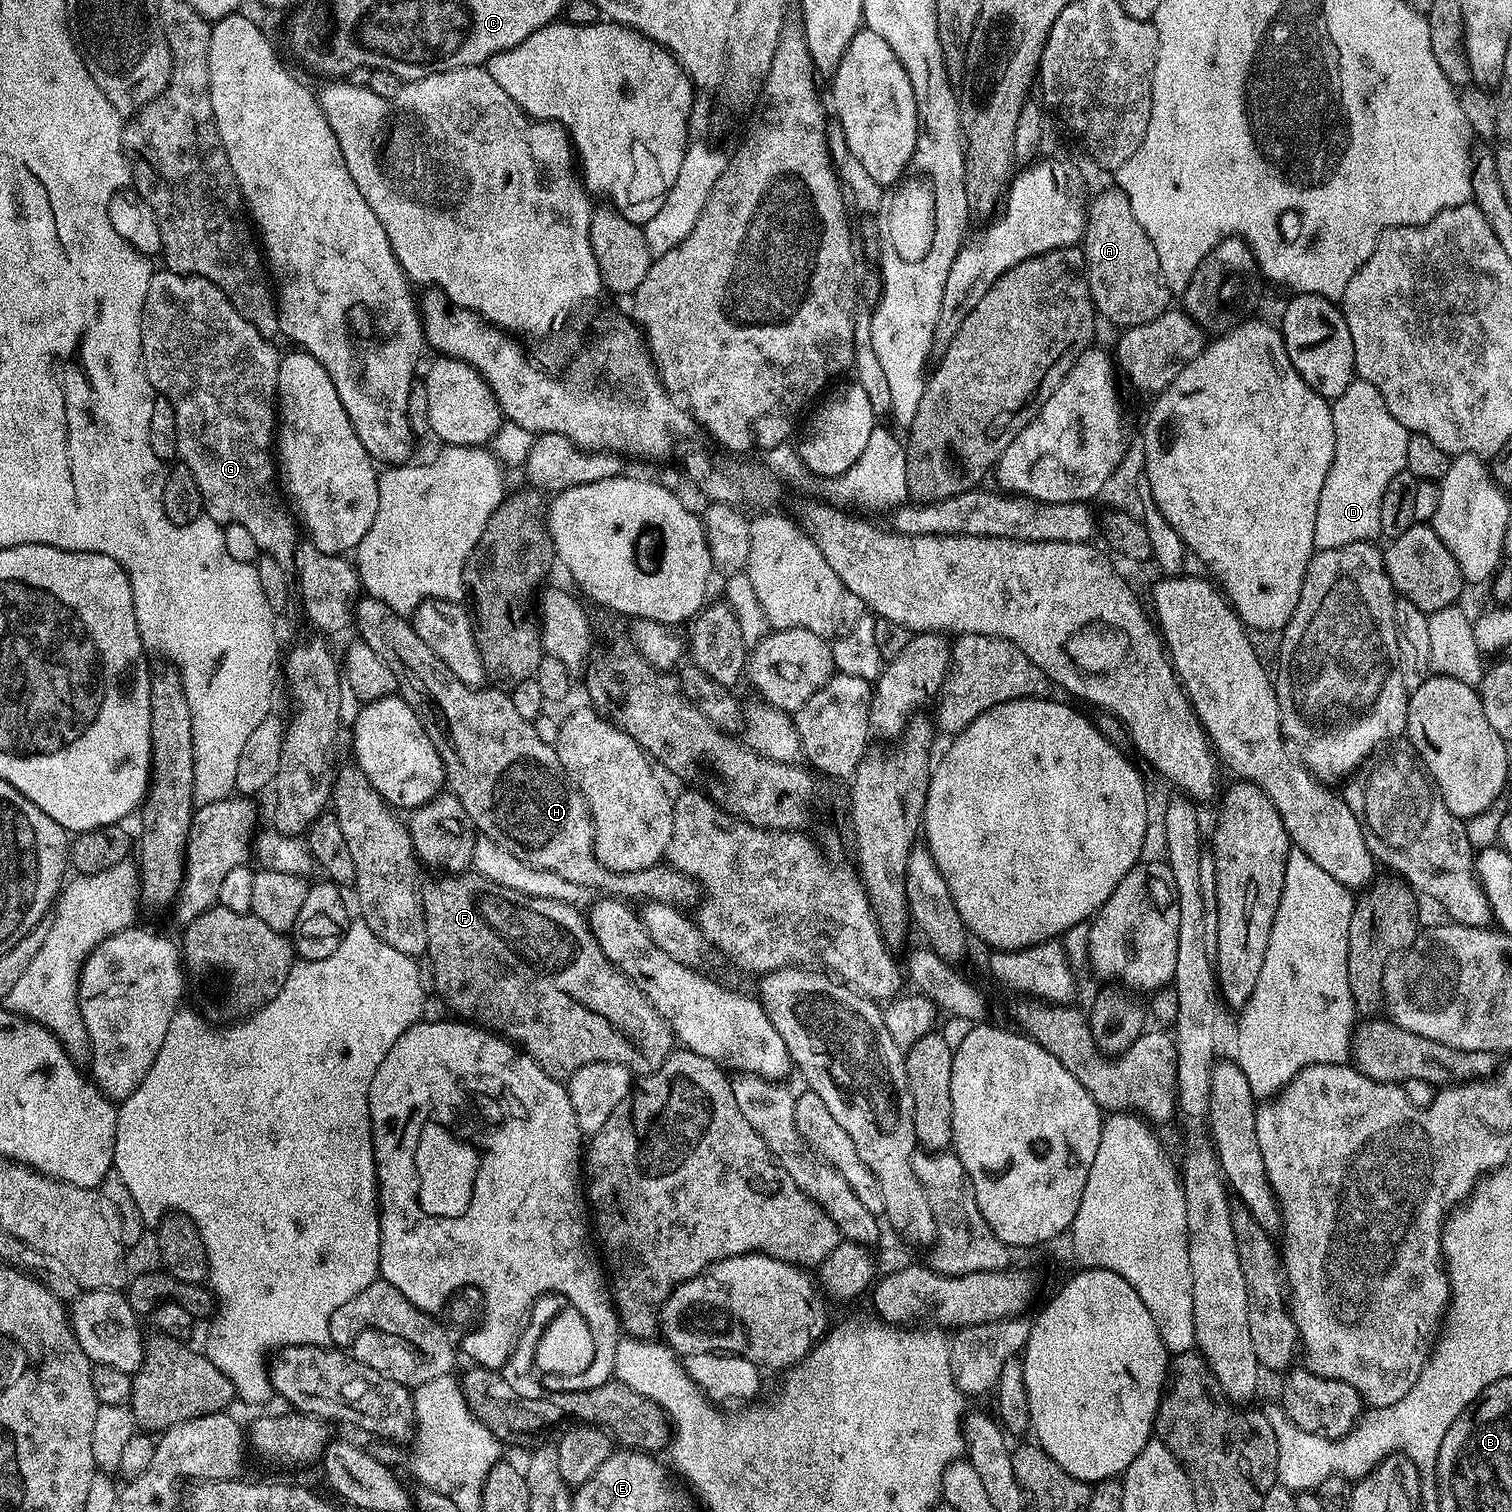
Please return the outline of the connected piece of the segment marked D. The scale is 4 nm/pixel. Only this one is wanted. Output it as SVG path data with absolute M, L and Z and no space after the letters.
M1358 378L1331 401L1334 429L1331 460L1315 511L1316 544L1366 544L1381 535L1382 494L1394 470L1405 467L1406 425L1386 414L1372 383Z

